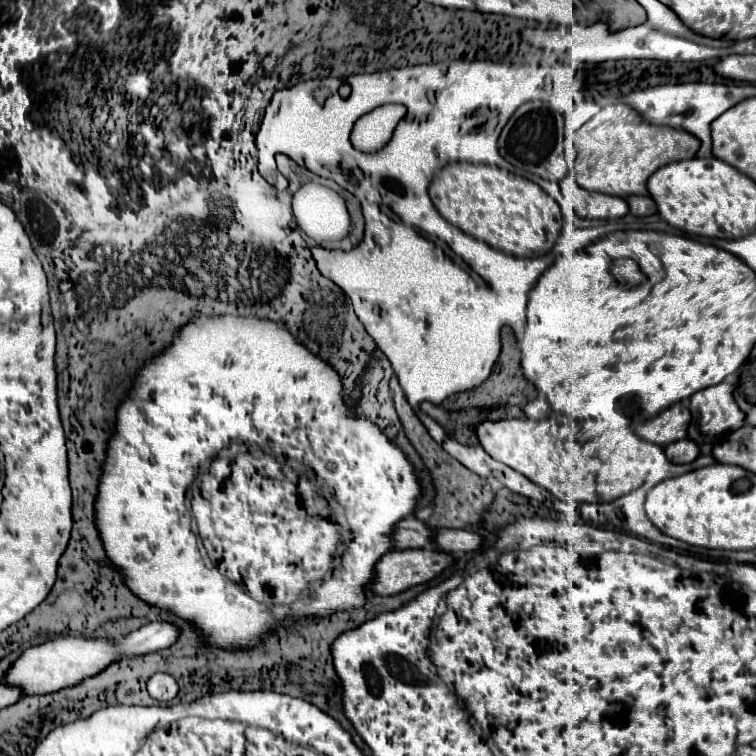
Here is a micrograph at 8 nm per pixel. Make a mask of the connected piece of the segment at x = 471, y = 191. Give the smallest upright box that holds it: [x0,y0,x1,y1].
[430,162,562,256]

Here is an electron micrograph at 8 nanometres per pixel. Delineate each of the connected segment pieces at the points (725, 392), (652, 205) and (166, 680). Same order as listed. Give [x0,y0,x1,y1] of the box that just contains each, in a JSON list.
[[688,382,744,444],[626,196,658,216],[148,674,178,702]]

